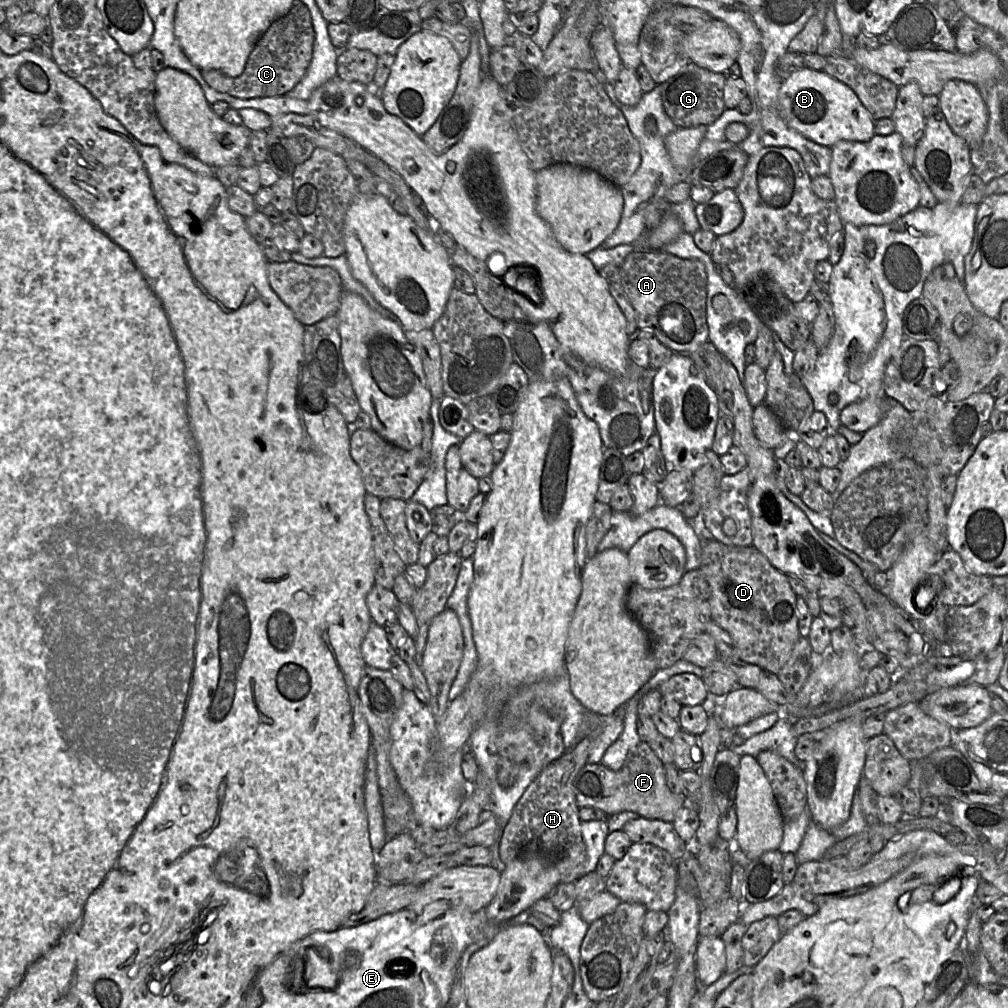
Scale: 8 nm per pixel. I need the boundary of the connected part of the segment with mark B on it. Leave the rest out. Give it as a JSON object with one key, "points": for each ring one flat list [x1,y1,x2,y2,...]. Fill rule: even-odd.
{"points":[[804,67,782,82,778,104,787,124,809,140,832,147,841,140,868,142,875,134,875,121,846,84,826,74]]}

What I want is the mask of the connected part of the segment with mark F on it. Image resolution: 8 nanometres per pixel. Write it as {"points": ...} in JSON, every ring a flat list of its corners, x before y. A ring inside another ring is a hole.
{"points":[[640,742,629,751,618,771,601,763,586,763,573,780,573,790,579,808,597,808,608,816,629,811,647,819,672,823,677,811,687,804,684,796,676,795,669,789,664,764,646,742]]}

